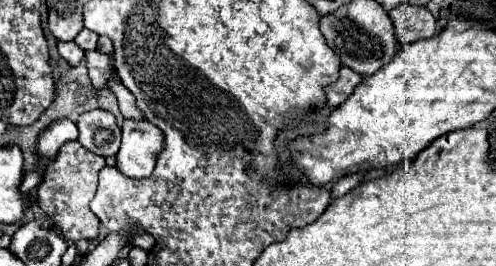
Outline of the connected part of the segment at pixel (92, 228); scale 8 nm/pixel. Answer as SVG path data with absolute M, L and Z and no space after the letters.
M78 140L66 142L62 150L58 150L58 158L46 166L44 182L38 186L38 202L42 212L52 220L52 224L60 230L60 234L68 242L76 240L94 240L98 236L100 220L94 218L90 212L90 200L96 194L98 186L98 172L104 168L104 158L88 152L84 146L80 146Z

